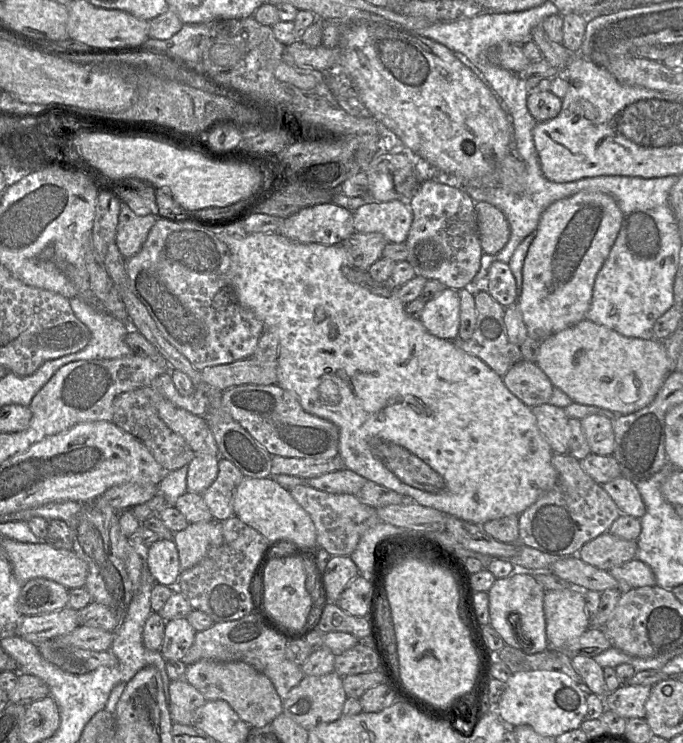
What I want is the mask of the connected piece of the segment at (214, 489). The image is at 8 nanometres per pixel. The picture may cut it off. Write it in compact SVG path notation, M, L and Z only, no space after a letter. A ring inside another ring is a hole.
M220 459L215 481L202 494L214 520L223 521L234 516L233 502L244 475L230 461Z

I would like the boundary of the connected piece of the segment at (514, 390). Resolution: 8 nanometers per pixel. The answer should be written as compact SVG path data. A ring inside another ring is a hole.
M521 359L503 376L508 390L530 408L549 402L553 384L535 363Z

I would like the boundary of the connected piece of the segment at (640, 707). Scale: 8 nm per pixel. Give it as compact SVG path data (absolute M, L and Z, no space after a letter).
M621 685L613 693L603 696L606 708L625 719L645 718L645 703L651 688L652 686Z

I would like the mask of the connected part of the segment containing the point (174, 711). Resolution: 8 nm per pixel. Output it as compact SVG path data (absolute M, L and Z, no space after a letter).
M170 680L169 711L174 723L192 725L194 711L206 703L205 697L186 680Z

